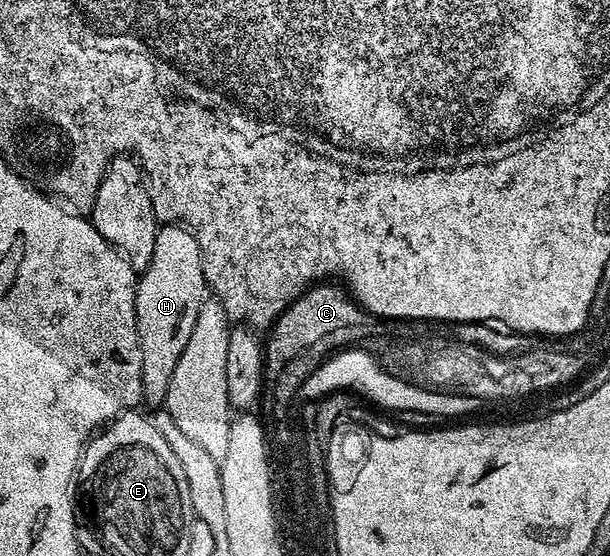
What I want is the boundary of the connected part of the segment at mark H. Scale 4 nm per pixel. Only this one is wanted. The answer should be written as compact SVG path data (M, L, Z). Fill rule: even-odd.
M183 225L160 226L153 245L153 257L138 276L135 289L135 316L141 345L143 403L151 406L151 409L159 409L166 404L169 381L173 381L173 369L177 369L177 361L181 361L181 353L193 333L193 325L197 325L197 313L201 313L201 305L208 295L205 273L201 269L201 253L194 234Z

